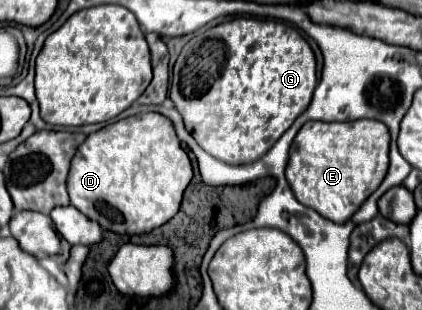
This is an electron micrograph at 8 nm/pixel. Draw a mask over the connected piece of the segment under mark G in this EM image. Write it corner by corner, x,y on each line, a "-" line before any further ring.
233,19
207,29
203,35
203,39
193,37
177,57
169,97
181,113
185,129
209,155
229,165
253,163
273,147
297,115
311,103
311,95
317,85
315,55
299,33
281,23

